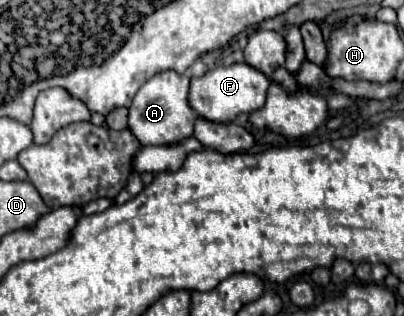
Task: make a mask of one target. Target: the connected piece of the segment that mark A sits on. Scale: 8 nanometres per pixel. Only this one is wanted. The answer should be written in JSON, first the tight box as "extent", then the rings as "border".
{"extent":[128,70,196,146],"border":[[[170,70],[156,74],[136,92],[130,106],[128,128],[142,146],[162,146],[192,136],[196,114],[188,104],[188,84],[190,80],[186,76]]]}

